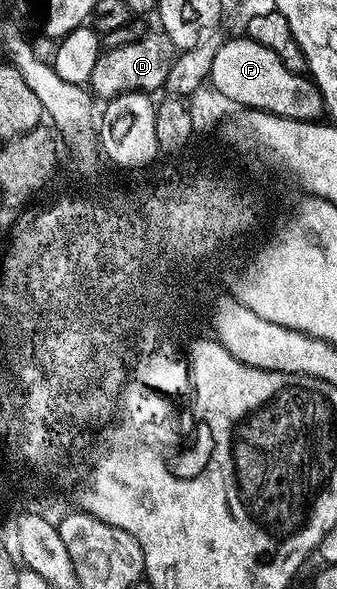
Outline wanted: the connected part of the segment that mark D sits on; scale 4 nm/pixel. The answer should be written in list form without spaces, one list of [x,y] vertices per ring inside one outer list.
[[[149,30],[143,37],[131,41],[130,44],[103,50],[94,63],[94,70],[89,74],[89,88],[97,98],[102,97],[104,101],[111,100],[122,93],[154,93],[154,90],[163,88],[177,52],[176,45],[163,30]]]

